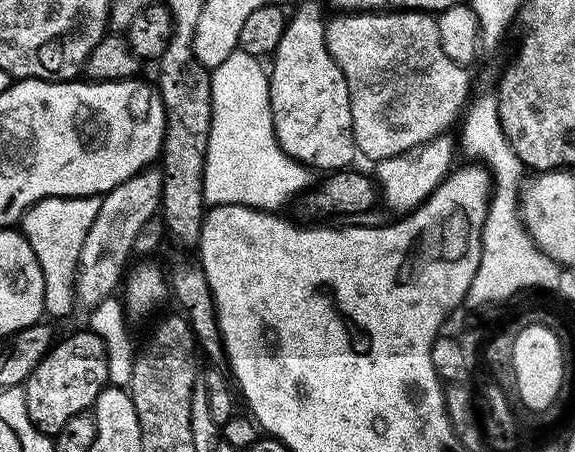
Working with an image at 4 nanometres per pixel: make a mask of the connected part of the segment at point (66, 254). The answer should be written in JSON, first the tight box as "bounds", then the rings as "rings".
{"bounds":[20,196,101,316],"rings":[[[50,196],[39,204],[34,204],[20,221],[20,231],[36,254],[40,270],[44,274],[43,309],[54,316],[66,316],[76,308],[74,275],[78,272],[80,246],[96,219],[101,199],[97,196]]]}

